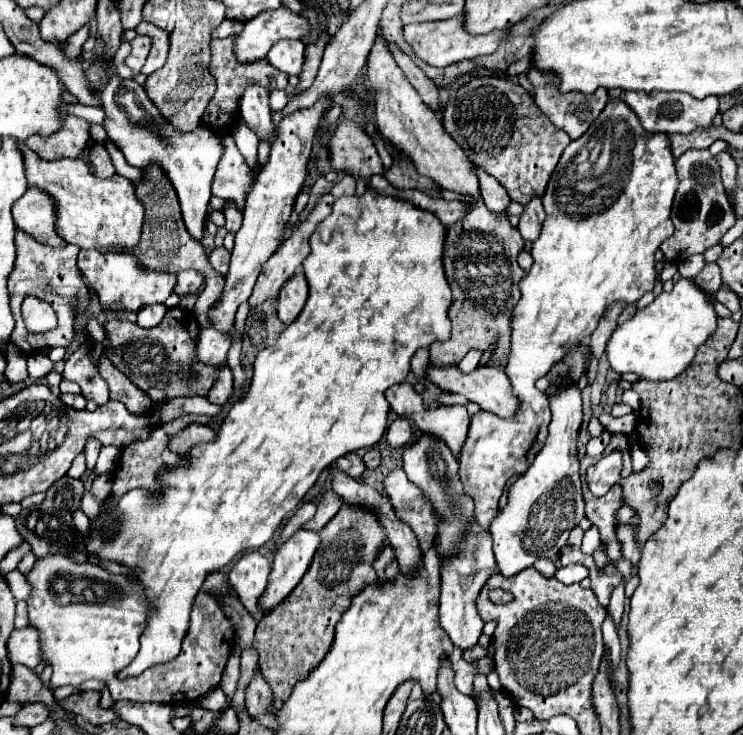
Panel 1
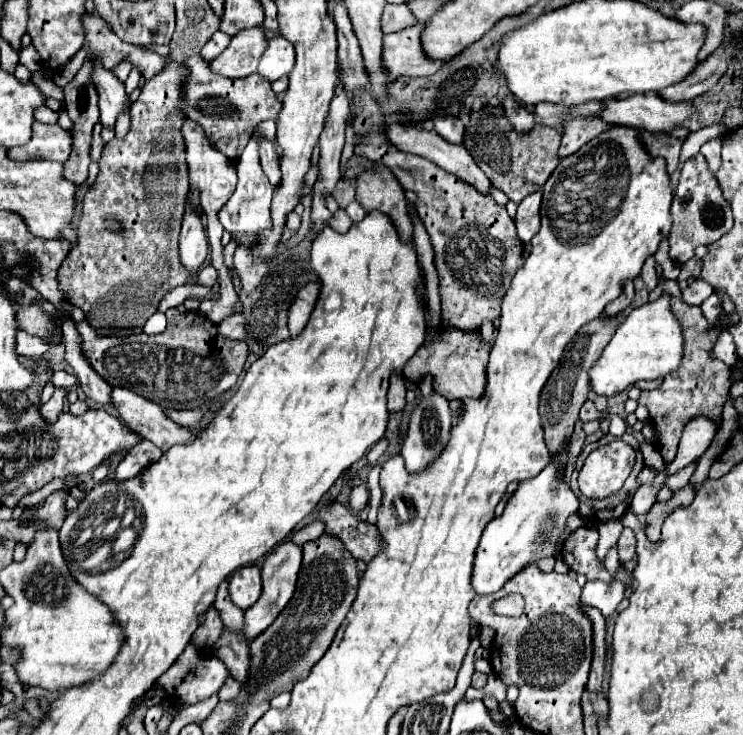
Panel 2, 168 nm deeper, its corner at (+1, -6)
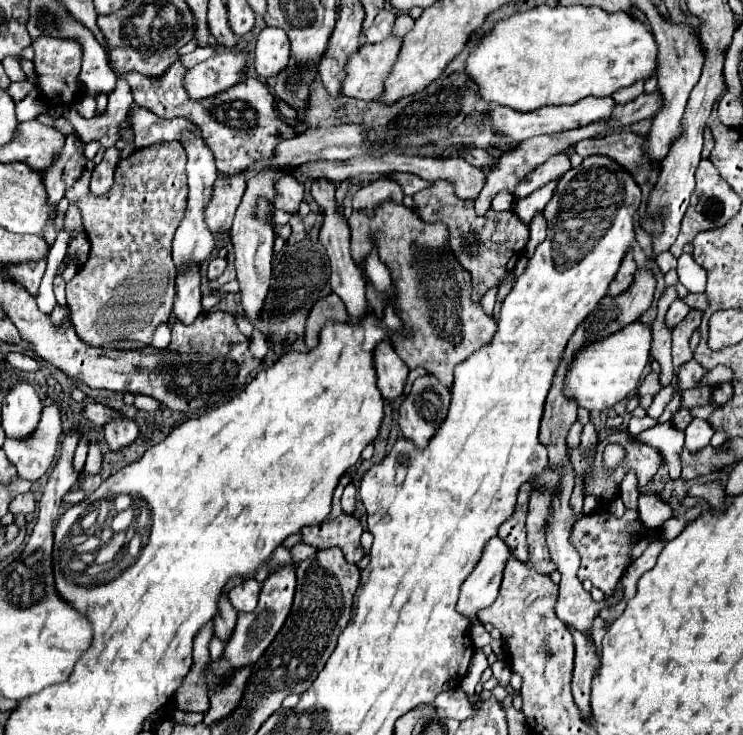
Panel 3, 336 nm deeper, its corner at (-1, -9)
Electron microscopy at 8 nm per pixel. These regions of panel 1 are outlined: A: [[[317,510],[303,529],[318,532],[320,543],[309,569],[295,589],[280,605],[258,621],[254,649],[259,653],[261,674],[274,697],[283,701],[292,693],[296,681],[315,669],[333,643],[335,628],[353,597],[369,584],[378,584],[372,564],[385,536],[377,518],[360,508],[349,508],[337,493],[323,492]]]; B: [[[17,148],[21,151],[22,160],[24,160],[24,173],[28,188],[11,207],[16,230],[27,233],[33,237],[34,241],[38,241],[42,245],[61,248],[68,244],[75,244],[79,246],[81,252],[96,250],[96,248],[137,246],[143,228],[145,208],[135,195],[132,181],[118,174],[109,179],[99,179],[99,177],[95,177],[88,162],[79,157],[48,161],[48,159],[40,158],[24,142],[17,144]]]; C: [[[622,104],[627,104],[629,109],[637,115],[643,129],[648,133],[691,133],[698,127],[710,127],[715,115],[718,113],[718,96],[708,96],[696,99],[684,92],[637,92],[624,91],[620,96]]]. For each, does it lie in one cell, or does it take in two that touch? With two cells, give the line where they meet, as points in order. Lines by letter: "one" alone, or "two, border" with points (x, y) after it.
A: two, border (343, 503), (335, 514), (317, 531)
B: two, border (28, 188), (39, 188), (52, 201), (53, 231), (68, 243)
C: one

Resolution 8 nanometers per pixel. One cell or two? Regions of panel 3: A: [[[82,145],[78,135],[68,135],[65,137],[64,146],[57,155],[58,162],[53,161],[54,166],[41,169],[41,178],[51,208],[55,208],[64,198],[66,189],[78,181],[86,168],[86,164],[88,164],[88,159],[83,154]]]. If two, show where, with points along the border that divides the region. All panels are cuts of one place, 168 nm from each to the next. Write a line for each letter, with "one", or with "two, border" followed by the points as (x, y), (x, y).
A: one

